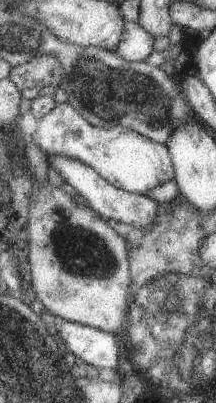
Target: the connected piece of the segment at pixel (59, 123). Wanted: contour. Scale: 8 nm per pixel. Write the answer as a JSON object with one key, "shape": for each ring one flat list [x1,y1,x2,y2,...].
{"shape":[[68,102,58,104,52,113,42,119,36,119,32,113,24,115,18,121,20,132,31,138,31,141,48,157,70,157,82,163,88,163,108,181,129,192,145,194,160,183,175,179,176,168,172,154,166,144,148,139,145,135,116,126,104,129,92,125,80,115]]}

